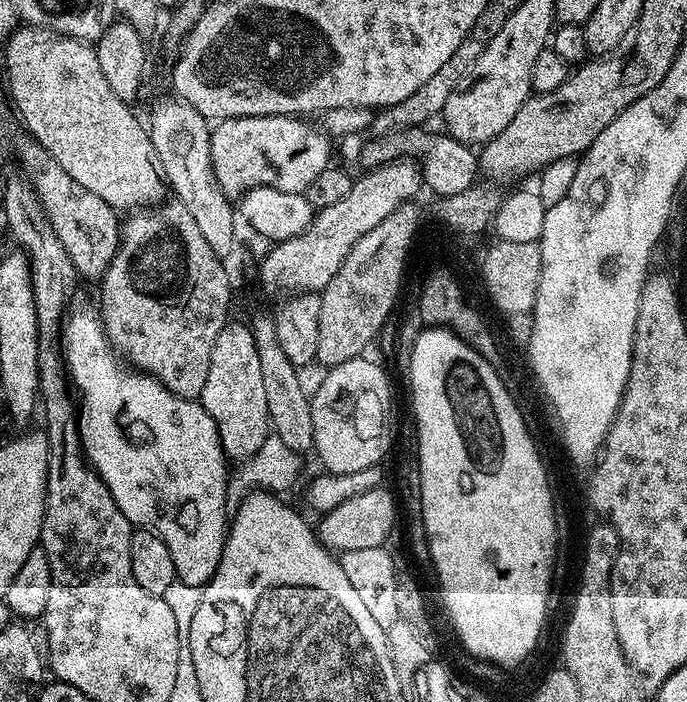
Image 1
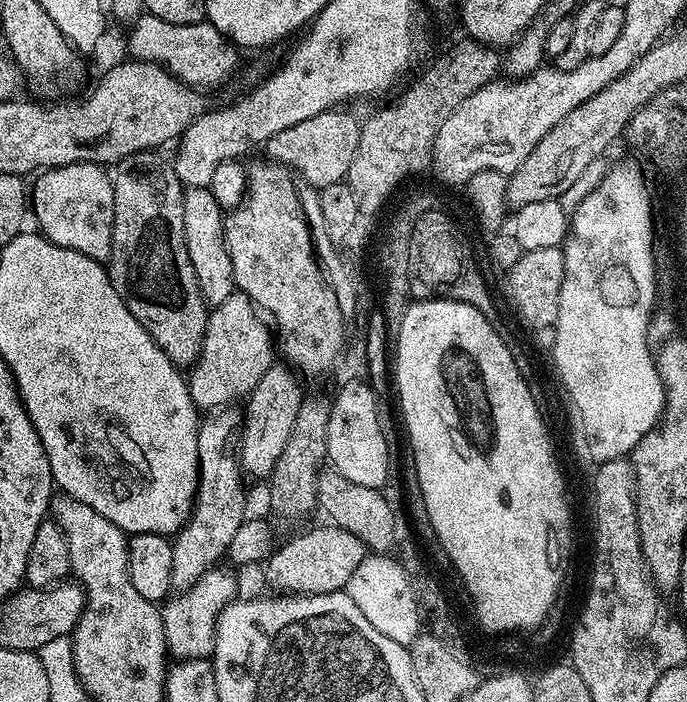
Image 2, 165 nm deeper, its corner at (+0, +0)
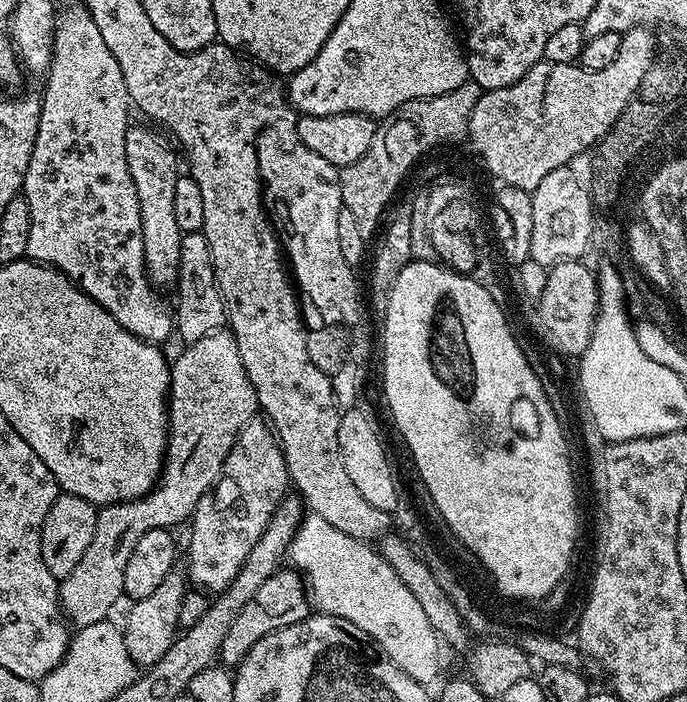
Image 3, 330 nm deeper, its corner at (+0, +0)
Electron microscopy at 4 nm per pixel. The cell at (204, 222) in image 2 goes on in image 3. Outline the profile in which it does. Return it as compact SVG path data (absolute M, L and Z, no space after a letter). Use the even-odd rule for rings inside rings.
M203 231L185 232L180 238L180 265L178 278L174 285L176 292L176 308L174 304L174 332L184 339L185 345L198 342L198 338L206 338L206 334L219 332L226 324L226 309L220 287L216 284L214 262L210 258L210 246L206 242Z

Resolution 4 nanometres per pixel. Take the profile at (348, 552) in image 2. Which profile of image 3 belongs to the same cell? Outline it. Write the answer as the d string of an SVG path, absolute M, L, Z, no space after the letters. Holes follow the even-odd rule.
M278 570L273 576L266 578L258 594L254 594L254 598L246 602L246 606L242 606L238 618L234 618L234 626L230 626L220 647L218 660L221 665L238 666L244 661L254 642L266 638L266 634L297 624L299 620L305 620L310 614L310 596L306 591L305 577L299 571L296 571L297 573L284 571Z

